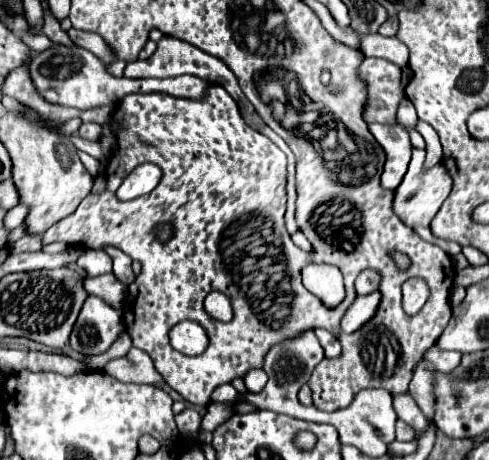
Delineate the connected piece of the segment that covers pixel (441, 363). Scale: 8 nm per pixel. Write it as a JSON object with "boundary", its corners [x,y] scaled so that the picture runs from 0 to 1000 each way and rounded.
{"boundary":[[[894,750],[881,754],[881,759],[873,763],[873,772],[869,772],[869,780],[881,780],[881,785],[894,793],[894,802],[898,802],[902,811],[910,811],[910,815],[922,815],[922,811],[930,807],[930,798],[939,798],[943,776],[947,776],[947,772],[935,767],[935,763],[910,763],[910,767],[898,767]]]}

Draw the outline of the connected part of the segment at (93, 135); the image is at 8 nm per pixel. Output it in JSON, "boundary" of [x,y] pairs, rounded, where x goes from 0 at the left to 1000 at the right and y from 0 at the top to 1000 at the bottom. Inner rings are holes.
{"boundary":[[[182,265],[188,270],[168,270],[162,278],[162,291],[168,300],[198,307],[204,300],[209,287],[209,274],[194,265]]]}

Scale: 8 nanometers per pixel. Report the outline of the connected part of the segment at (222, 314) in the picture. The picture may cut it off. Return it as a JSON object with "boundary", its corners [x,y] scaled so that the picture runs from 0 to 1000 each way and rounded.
{"boundary":[[[431,633],[423,646],[419,646],[419,676],[436,689],[436,693],[448,693],[456,702],[472,698],[476,693],[476,667],[472,667],[472,654],[464,641],[448,637],[448,633]]]}

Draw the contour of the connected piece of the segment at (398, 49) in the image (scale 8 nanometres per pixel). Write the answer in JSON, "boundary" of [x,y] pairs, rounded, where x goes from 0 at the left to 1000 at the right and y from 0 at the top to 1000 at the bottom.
{"boundary":[[[775,72],[738,80],[738,111],[746,124],[783,124],[816,146],[832,146],[836,133],[836,111],[812,80],[783,80]]]}

